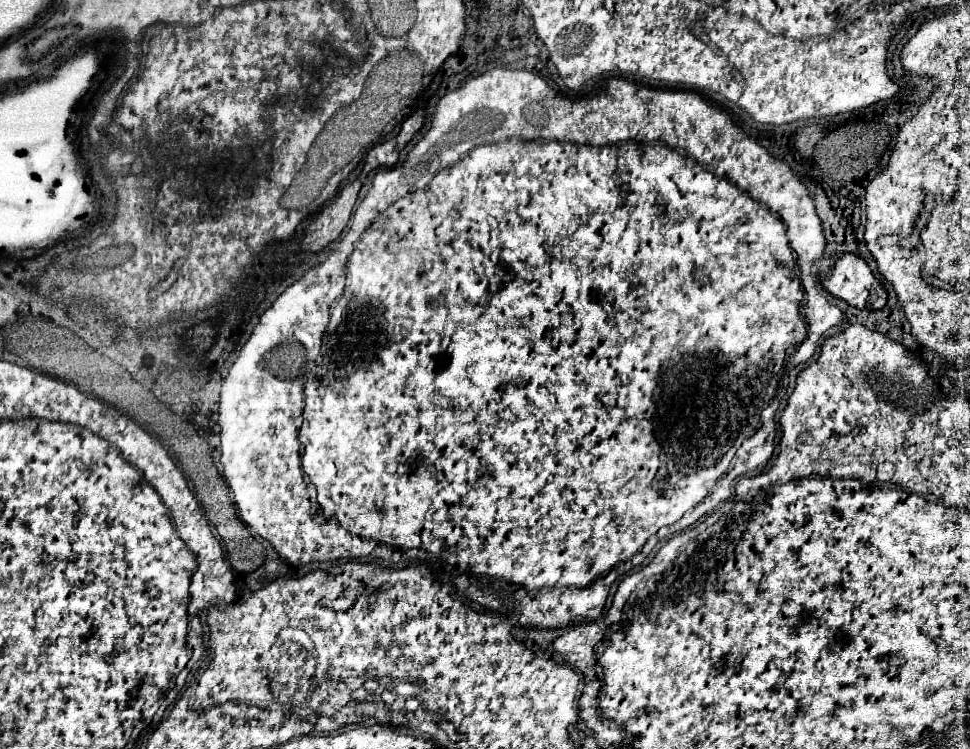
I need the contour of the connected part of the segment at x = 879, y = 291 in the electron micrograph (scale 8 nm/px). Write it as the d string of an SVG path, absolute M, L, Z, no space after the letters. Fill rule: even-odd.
M845 254L837 260L833 274L825 280L825 288L839 300L861 310L881 310L887 302L887 292L869 270L867 262L855 254Z

